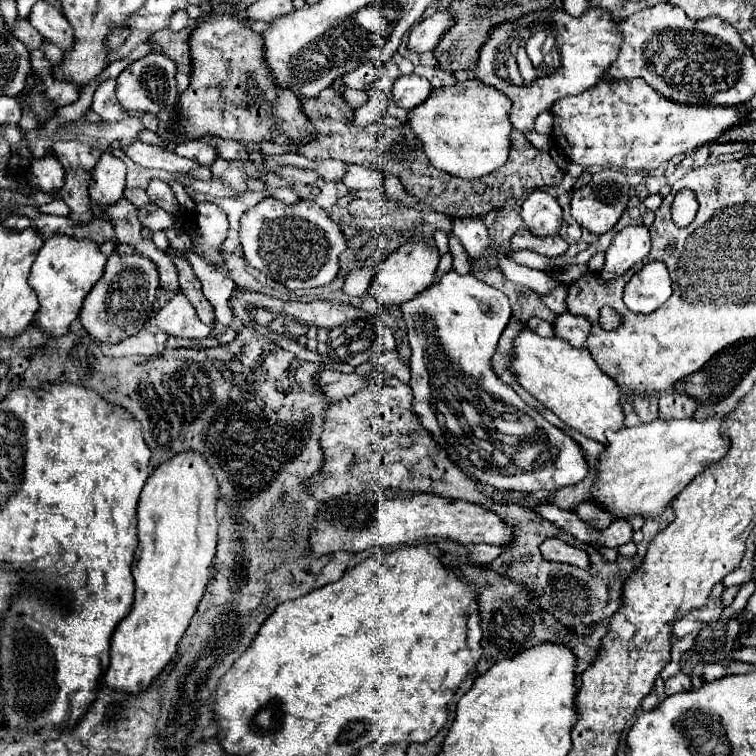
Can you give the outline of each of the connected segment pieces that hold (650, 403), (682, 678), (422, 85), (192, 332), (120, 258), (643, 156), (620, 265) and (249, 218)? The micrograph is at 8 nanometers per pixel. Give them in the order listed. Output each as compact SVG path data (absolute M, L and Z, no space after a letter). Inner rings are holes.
M641 395L641 397L637 397L637 401L635 401L635 411L637 411L637 415L639 415L639 419L641 419L643 423L651 423L653 419L659 417L657 401L659 401L657 395L649 395L649 397L647 397L647 395Z
M677 673L665 681L665 693L667 695L681 693L681 691L691 691L691 679L687 673Z
M415 73L411 75L403 75L393 83L393 97L395 101L405 107L405 109L413 109L417 105L421 105L427 95L431 93L431 83L425 77L419 77Z
M181 291L157 313L155 325L175 337L207 337L211 333L211 329L199 321L195 307Z
M113 251L107 259L103 277L97 281L97 287L89 291L81 307L79 319L81 325L101 343L119 343L135 333L139 333L153 313L155 295L159 289L157 267L145 255L125 255ZM151 309L151 311L149 311Z
M607 79L581 95L559 99L553 105L551 113L555 117L553 137L555 141L561 141L561 151L571 163L577 163L581 167L589 167L589 165L611 165L613 167L615 165L623 169L651 171L651 169L661 167L675 155L697 151L705 143L719 139L727 129L747 123L749 105L743 103L743 105L733 105L733 107L721 107L721 105L677 103L653 91L653 87L649 87L643 79Z
M629 225L615 235L609 249L605 251L605 265L601 269L601 277L607 281L615 275L625 273L635 263L645 259L651 249L649 227L645 225Z
M265 197L243 213L239 235L243 259L263 275L269 275L269 279L289 289L331 283L339 271L339 255L347 247L341 227L311 199L299 199L293 205L285 205L273 197Z

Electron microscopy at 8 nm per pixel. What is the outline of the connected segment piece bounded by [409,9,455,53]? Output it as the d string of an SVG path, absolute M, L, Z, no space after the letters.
M447 9L423 19L421 23L417 23L411 29L409 49L417 51L417 53L433 51L437 47L437 43L441 41L441 37L445 35L445 31L449 31L449 27L455 27L455 21Z

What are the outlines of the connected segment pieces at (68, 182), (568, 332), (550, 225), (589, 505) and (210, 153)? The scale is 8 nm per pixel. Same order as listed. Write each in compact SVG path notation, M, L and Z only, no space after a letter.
M67 171L65 173L65 187L59 195L69 205L71 219L81 221L81 223L93 219L93 215L89 211L87 185L89 185L89 173L85 173L85 171Z
M571 313L559 315L553 327L555 327L555 335L569 341L573 347L583 347L585 339L591 333L591 321L581 315L571 315Z
M543 189L532 191L521 205L521 217L535 237L557 235L563 223L557 199Z
M585 501L581 503L575 513L589 525L597 527L597 529L605 529L613 519L611 519L611 513L605 511L605 507L599 507L599 503L593 503L593 501Z
M193 139L193 141L185 141L181 145L175 147L175 153L181 155L181 157L187 157L187 159L193 159L205 167L213 165L215 157L217 157L217 151L213 145L209 145L205 139Z

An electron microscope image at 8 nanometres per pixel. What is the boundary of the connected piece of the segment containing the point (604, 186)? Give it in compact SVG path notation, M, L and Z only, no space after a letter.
M603 169L599 173L593 175L593 179L579 187L575 193L573 193L573 199L571 199L571 217L585 229L589 229L591 233L607 233L609 229L615 227L615 223L619 221L625 205L627 205L627 199L629 199L629 193L627 193L627 179L625 179L625 173L623 171L617 171L617 169Z

